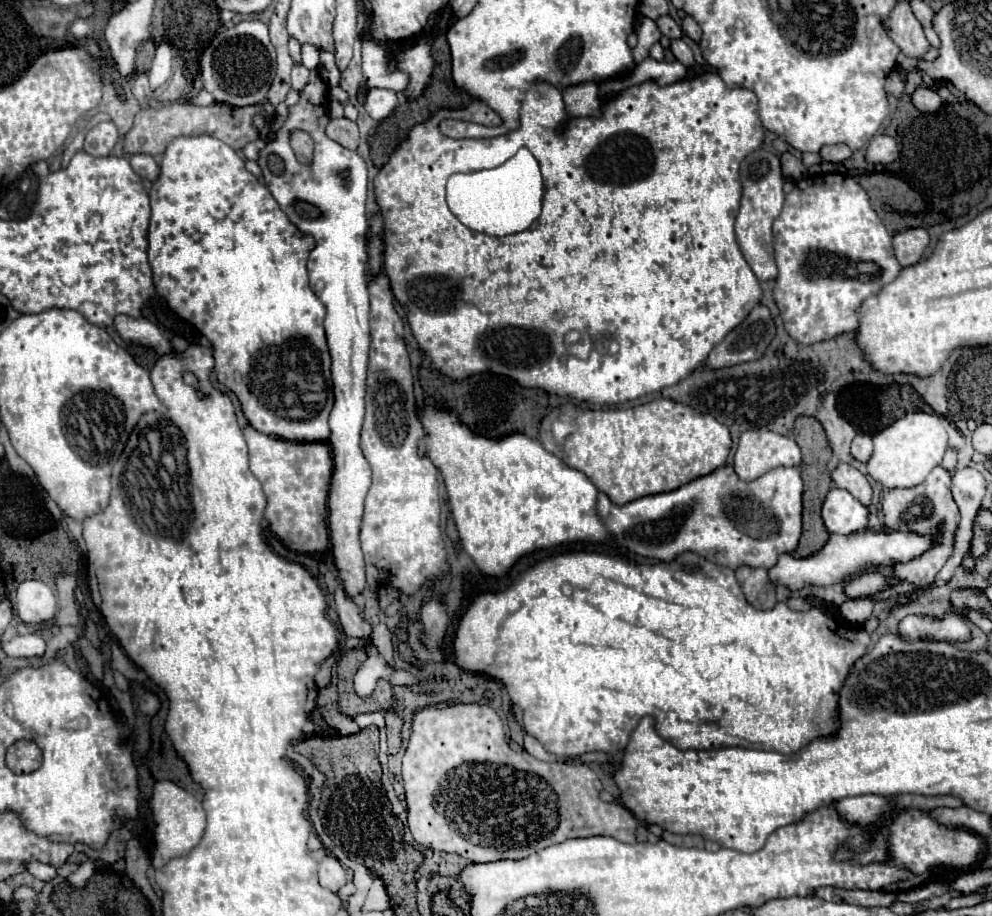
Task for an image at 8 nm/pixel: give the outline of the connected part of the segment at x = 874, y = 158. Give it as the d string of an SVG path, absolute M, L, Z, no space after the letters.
M876 135L866 149L866 159L870 163L892 163L894 159L898 159L898 155L900 149L896 141L888 135Z

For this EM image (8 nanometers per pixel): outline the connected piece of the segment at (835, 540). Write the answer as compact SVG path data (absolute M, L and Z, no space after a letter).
M880 525L874 529L854 531L850 535L834 535L832 533L830 539L826 541L826 545L820 551L812 553L810 557L798 559L790 553L778 555L776 565L768 569L768 579L774 585L784 585L792 593L806 587L806 585L828 587L828 585L836 585L836 583L844 583L860 571L868 571L868 569L876 569L876 567L894 567L896 563L908 563L938 543L942 543L940 529L938 529L938 533L920 535L916 531L888 529L886 525Z

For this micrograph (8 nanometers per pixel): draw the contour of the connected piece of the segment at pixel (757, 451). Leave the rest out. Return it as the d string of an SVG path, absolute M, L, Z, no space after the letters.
M768 429L744 431L734 453L734 471L742 481L754 481L774 467L798 467L800 447L794 439Z

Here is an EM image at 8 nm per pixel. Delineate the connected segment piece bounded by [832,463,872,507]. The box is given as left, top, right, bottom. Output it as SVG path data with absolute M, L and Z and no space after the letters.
M848 463L838 465L832 473L832 481L834 481L836 487L850 491L862 505L866 505L866 507L870 505L872 487L870 487L868 479L858 469L854 469L852 465L848 465Z

